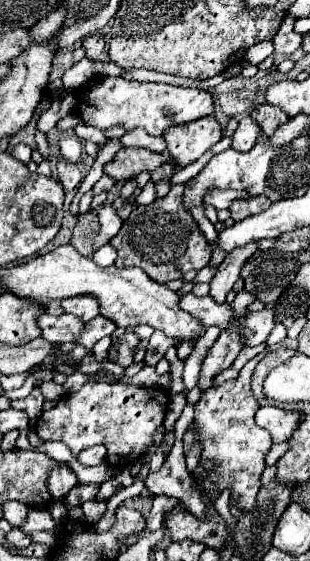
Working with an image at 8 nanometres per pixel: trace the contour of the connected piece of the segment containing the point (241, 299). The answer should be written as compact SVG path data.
M240 292L240 294L236 294L236 298L234 298L234 302L232 302L232 308L234 308L234 312L238 312L238 314L246 314L248 310L246 310L246 306L250 304L250 302L254 302L256 300L256 296L252 296L252 294L248 294L248 292Z

